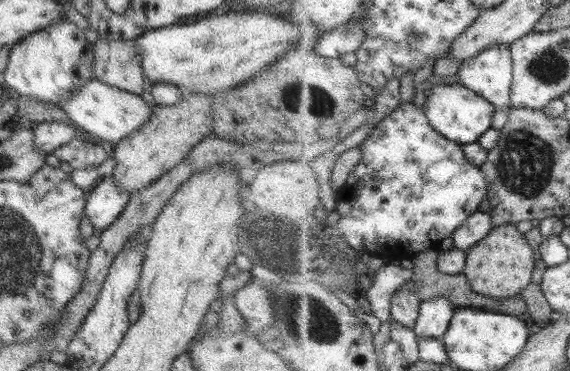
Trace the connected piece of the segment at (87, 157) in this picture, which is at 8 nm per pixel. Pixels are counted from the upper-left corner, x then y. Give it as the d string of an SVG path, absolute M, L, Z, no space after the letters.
M72 139L68 143L52 150L50 154L73 169L94 169L109 157L99 143L90 143L82 139Z

